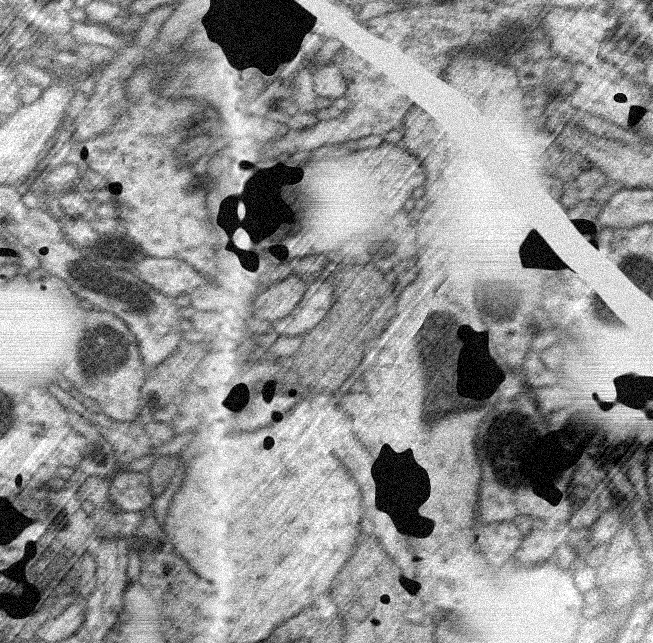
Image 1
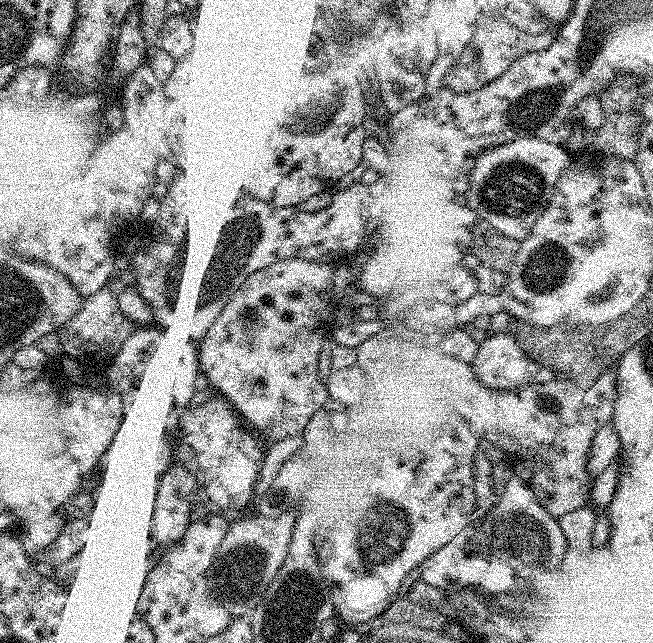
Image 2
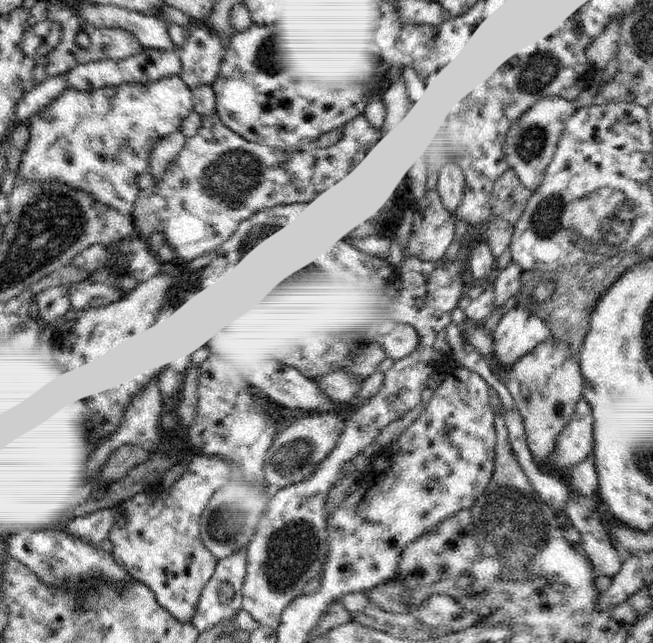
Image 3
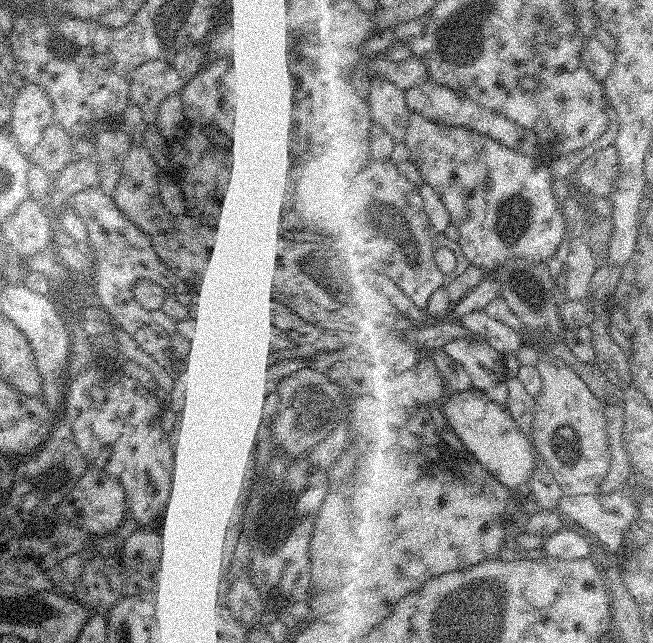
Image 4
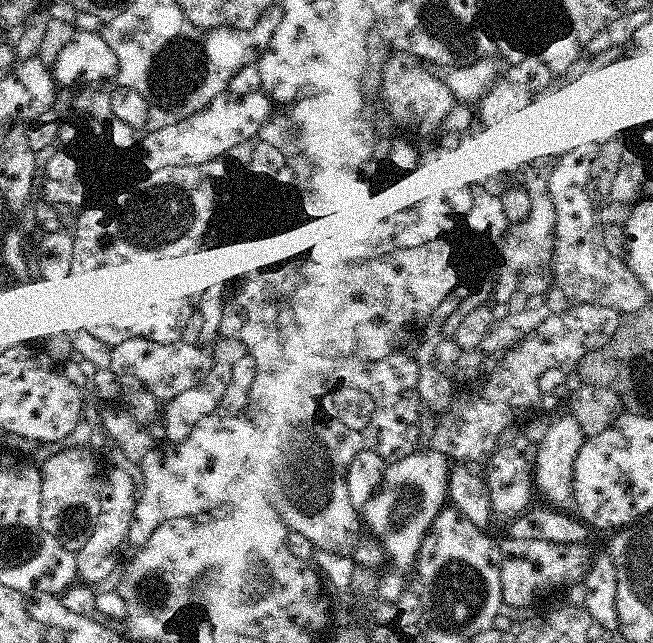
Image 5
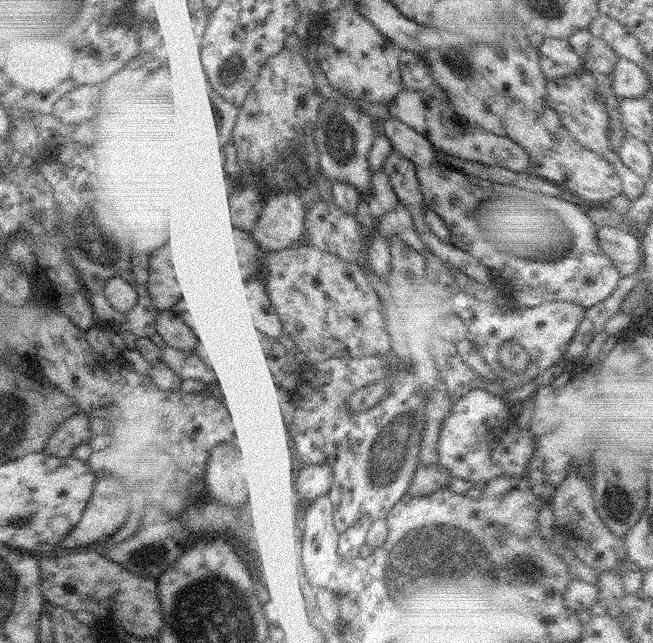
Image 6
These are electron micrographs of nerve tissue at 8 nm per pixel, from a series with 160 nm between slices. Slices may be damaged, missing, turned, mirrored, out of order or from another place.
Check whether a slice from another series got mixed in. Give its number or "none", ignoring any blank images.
1

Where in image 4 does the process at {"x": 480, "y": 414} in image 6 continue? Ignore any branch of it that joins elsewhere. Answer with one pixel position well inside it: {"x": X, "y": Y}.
{"x": 490, "y": 434}

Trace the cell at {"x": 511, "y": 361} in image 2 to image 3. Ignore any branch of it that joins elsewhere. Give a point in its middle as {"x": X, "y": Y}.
{"x": 514, "y": 335}

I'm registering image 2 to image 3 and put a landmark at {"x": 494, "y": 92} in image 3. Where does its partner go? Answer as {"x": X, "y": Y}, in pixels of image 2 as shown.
{"x": 478, "y": 146}

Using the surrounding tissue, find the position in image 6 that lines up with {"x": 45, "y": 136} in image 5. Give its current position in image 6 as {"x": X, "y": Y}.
{"x": 617, "y": 147}

